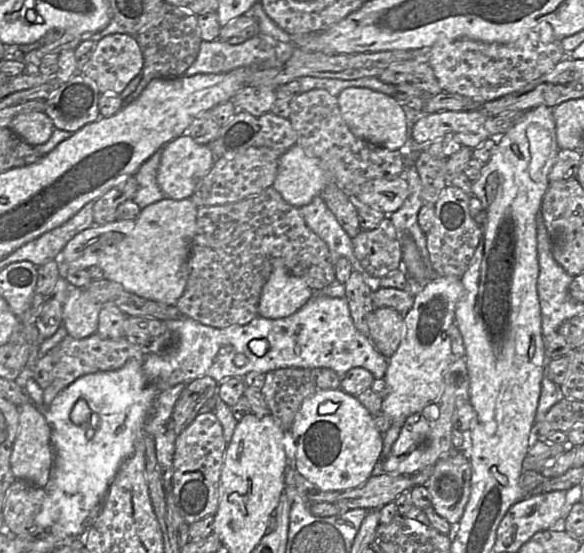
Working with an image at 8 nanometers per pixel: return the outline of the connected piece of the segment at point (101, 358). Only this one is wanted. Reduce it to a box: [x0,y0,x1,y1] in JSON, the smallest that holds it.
[43,333,145,408]

